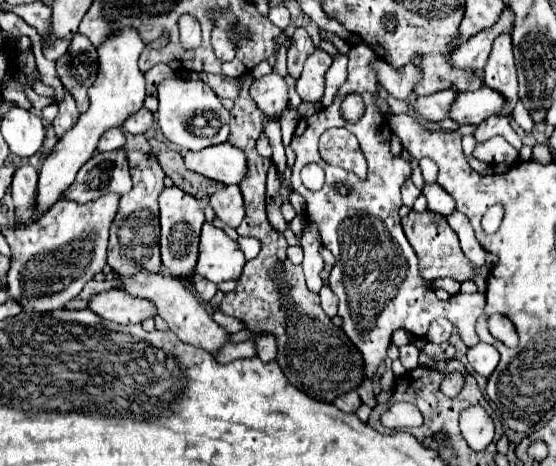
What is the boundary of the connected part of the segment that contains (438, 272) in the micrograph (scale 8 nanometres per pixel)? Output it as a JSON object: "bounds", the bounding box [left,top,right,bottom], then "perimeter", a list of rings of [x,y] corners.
{"bounds":[401,211,489,281],"perimeter":[[[411,211],[409,215],[405,215],[401,219],[401,225],[403,225],[403,231],[405,231],[411,247],[415,249],[415,253],[419,257],[419,271],[421,271],[423,279],[435,281],[435,279],[451,277],[451,279],[457,279],[457,281],[467,281],[467,279],[473,279],[479,273],[485,275],[489,271],[487,267],[475,267],[465,257],[465,253],[459,247],[457,233],[449,227],[449,223],[443,215],[437,215],[437,213],[431,213],[431,211],[423,211],[423,213]]]}

